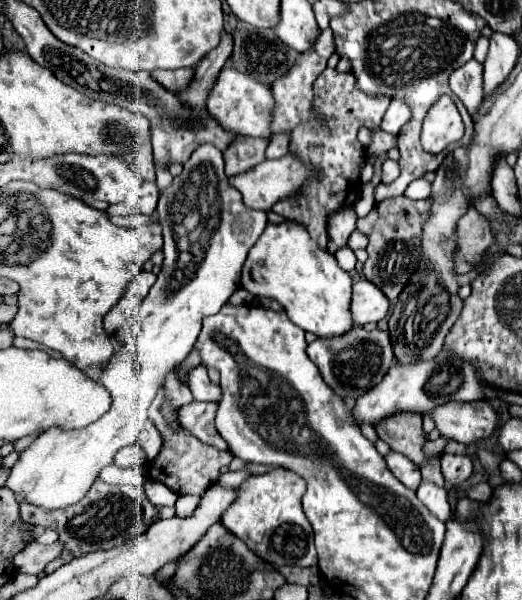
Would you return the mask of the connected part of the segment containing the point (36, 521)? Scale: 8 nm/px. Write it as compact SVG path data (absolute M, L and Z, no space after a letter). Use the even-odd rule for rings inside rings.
M98 478L92 484L90 492L82 500L78 500L78 504L72 504L70 508L64 508L64 510L58 508L54 512L42 512L42 508L34 508L34 504L20 502L20 518L24 522L30 522L34 526L52 524L58 528L60 540L64 542L62 556L58 560L52 560L46 566L46 574L54 572L56 568L60 568L62 564L66 564L78 556L84 556L84 554L90 554L96 550L116 548L116 546L128 542L130 538L144 534L150 528L150 524L154 524L156 520L172 518L176 514L174 506L154 506L146 498L144 490L142 490L142 500L132 500L132 498L134 498L134 490L130 486L106 484Z

